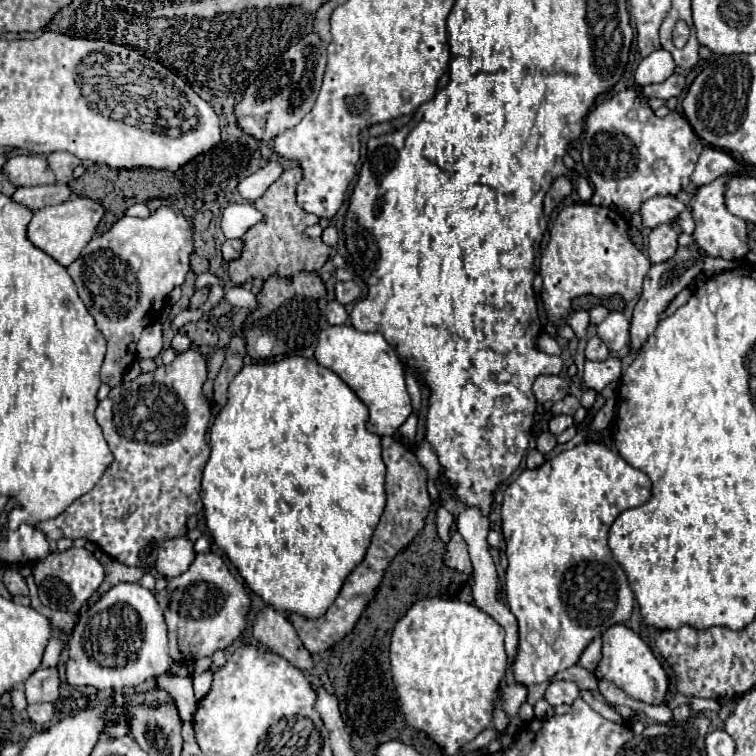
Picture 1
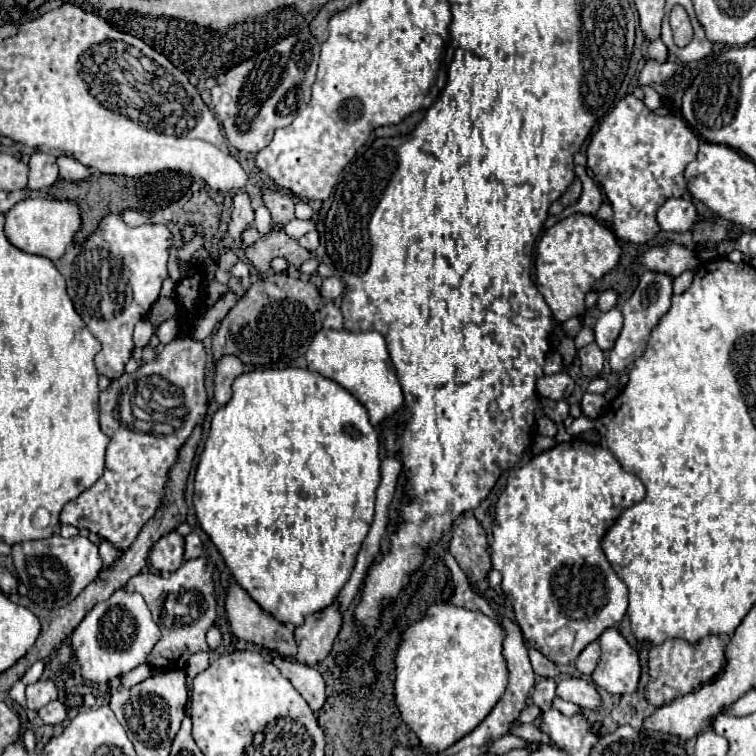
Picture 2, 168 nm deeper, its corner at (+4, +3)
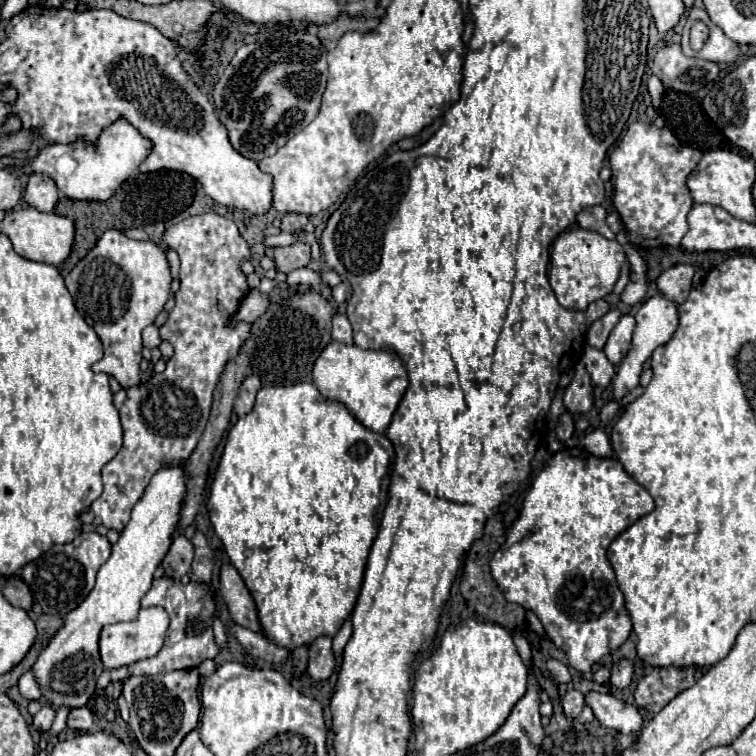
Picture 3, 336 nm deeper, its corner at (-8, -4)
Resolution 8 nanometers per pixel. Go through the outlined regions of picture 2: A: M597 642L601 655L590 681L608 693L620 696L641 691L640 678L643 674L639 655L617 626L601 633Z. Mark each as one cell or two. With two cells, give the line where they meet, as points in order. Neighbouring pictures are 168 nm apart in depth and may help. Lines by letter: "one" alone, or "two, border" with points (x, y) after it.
A: one

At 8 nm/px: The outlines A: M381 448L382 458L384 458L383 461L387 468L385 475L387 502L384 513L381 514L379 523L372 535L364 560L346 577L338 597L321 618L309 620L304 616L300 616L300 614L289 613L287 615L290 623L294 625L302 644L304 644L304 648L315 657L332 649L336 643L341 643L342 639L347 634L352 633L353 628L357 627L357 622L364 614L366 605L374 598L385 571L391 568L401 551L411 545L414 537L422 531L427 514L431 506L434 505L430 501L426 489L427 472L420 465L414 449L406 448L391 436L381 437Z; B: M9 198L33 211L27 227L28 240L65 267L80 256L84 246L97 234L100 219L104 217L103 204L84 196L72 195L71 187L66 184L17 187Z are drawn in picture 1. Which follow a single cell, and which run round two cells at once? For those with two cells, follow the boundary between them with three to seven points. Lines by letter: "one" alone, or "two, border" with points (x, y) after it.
A: one
B: two, border (72, 195), (60, 203), (38, 207), (33, 211)

